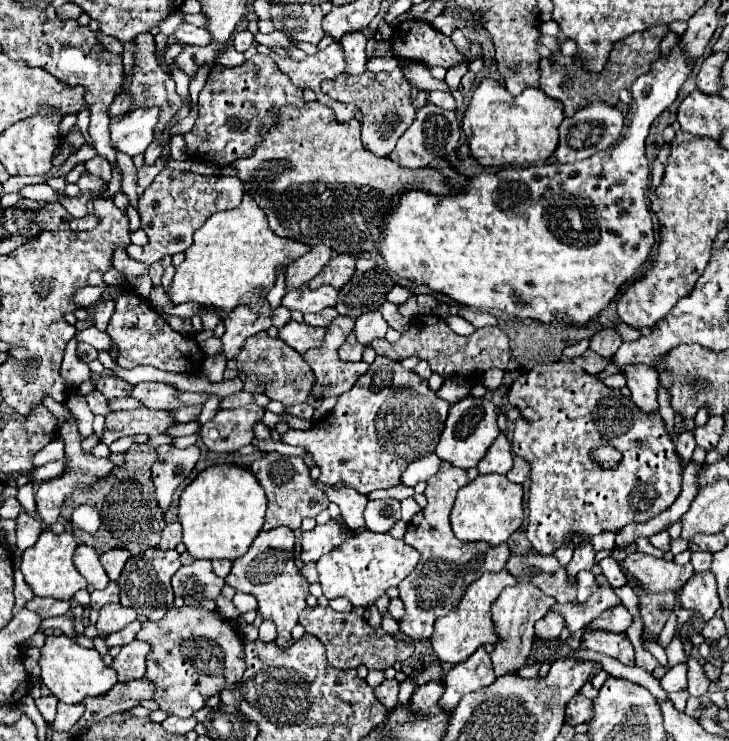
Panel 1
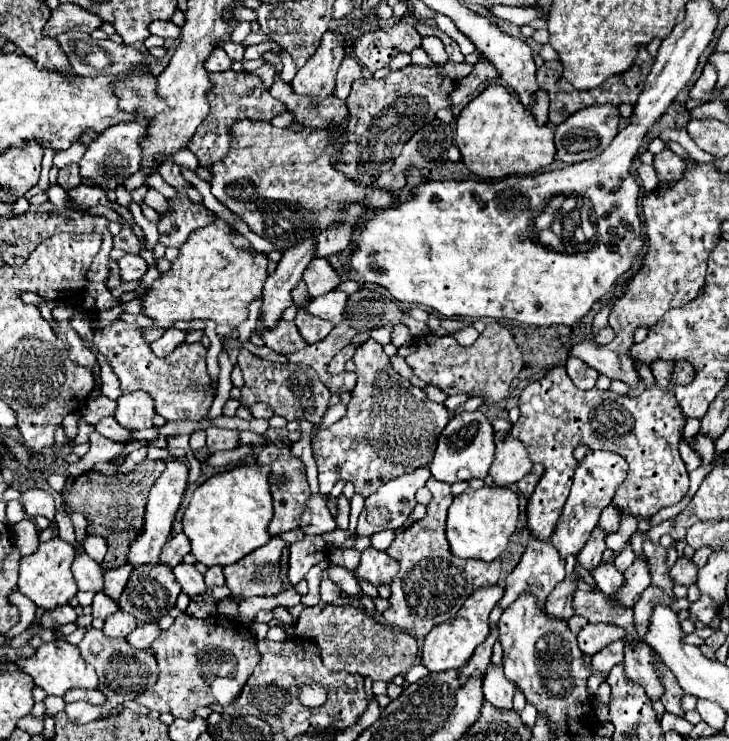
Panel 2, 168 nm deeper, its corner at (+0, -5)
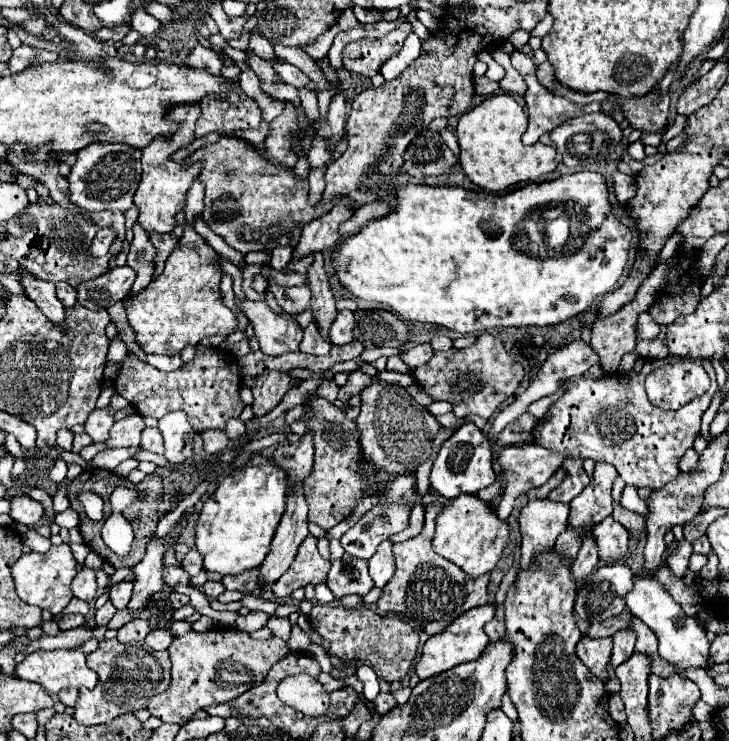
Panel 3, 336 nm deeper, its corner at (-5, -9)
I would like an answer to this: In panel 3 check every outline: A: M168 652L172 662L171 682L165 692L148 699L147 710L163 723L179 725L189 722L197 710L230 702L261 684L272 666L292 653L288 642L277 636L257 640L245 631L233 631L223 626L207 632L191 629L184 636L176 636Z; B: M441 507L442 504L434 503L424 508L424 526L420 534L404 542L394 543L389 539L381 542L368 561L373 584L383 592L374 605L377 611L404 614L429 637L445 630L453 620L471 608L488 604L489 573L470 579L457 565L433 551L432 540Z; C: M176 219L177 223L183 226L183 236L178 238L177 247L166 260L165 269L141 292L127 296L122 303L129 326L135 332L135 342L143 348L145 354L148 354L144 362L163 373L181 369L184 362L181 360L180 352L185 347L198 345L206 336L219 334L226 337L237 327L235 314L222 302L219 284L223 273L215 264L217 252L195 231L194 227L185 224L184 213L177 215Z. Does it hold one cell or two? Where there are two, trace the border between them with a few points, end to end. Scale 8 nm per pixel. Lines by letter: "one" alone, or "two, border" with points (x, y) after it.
A: one
B: two, border (394, 543), (391, 548), (395, 564), (394, 572), (382, 589)
C: two, border (148, 355), (164, 355), (179, 355)

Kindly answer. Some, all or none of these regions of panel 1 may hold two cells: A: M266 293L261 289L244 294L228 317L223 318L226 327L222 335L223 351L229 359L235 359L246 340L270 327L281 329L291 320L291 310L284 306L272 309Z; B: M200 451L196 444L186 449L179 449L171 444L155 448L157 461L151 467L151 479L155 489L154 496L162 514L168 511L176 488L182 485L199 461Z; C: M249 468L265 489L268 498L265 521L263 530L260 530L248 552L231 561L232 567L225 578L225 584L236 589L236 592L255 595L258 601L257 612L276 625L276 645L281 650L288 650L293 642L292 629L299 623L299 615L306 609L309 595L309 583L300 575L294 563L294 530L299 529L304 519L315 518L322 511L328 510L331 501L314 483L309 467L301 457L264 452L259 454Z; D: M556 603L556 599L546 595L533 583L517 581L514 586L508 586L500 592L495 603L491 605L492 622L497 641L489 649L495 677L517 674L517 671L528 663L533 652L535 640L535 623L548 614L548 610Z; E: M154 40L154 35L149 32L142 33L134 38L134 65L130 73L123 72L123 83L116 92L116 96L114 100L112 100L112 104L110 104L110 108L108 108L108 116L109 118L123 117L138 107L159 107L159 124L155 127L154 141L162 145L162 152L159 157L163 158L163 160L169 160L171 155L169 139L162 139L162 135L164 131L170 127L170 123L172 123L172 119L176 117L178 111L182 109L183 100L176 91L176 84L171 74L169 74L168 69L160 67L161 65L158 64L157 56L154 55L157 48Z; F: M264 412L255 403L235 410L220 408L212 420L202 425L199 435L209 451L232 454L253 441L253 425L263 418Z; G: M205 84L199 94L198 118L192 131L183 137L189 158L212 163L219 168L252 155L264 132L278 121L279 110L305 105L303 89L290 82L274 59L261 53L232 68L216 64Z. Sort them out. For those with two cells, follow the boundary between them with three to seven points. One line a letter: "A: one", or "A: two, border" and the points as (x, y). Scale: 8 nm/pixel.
A: one
B: one
C: two, border (262, 530), (269, 530), (275, 526), (288, 526), (293, 530)
D: one
E: one
F: one
G: one

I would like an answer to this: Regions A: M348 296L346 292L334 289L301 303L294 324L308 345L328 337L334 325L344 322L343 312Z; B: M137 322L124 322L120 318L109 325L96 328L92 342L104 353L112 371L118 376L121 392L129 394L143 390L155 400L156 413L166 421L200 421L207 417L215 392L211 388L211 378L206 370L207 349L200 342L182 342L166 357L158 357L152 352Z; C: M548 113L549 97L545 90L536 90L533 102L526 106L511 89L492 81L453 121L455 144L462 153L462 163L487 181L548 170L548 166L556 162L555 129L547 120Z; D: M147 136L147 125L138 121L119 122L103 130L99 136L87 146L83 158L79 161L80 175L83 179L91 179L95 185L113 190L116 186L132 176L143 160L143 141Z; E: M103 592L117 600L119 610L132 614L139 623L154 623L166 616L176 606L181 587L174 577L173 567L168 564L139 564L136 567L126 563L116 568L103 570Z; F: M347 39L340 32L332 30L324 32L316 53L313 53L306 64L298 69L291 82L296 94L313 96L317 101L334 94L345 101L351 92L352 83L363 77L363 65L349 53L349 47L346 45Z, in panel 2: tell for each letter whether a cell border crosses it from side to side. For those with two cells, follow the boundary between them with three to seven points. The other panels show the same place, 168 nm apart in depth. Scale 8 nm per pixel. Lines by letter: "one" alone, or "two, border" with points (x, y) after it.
A: two, border (299, 308), (302, 307), (323, 319), (329, 319), (334, 324)
B: one
C: two, border (533, 101), (532, 113), (535, 119), (540, 123), (548, 123)
D: one
E: two, border (133, 567), (125, 584), (117, 600)
F: two, border (349, 53), (340, 62), (335, 75), (333, 93)

